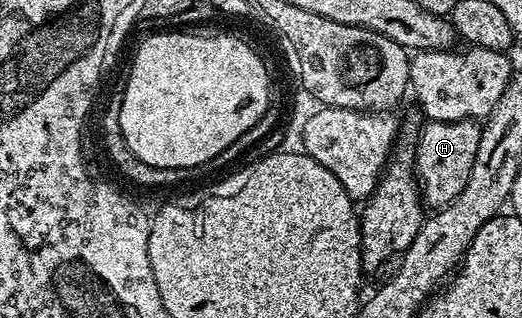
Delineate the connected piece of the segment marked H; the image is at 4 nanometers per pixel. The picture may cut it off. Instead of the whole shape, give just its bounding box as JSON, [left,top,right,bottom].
[415,120,481,207]

